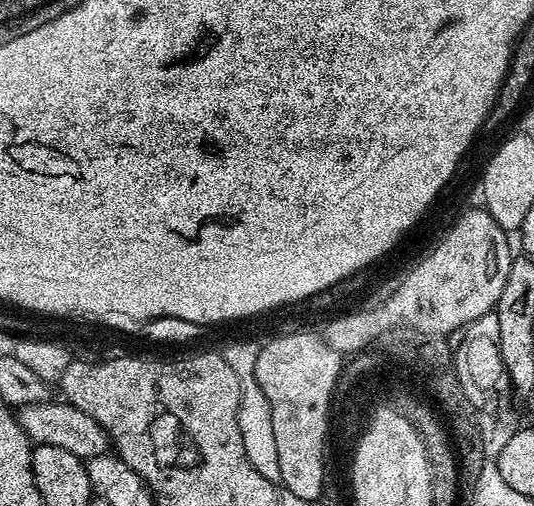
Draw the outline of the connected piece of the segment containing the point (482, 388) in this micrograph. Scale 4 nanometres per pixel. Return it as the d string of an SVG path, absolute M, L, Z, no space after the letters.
M494 311L481 315L481 319L466 326L465 339L454 349L454 370L460 380L466 398L475 401L473 409L483 413L483 425L487 425L487 445L491 445L493 455L498 455L501 447L509 443L513 432L511 417L507 414L507 393L512 392L511 376L505 371L501 359L501 330L497 328L497 315Z

